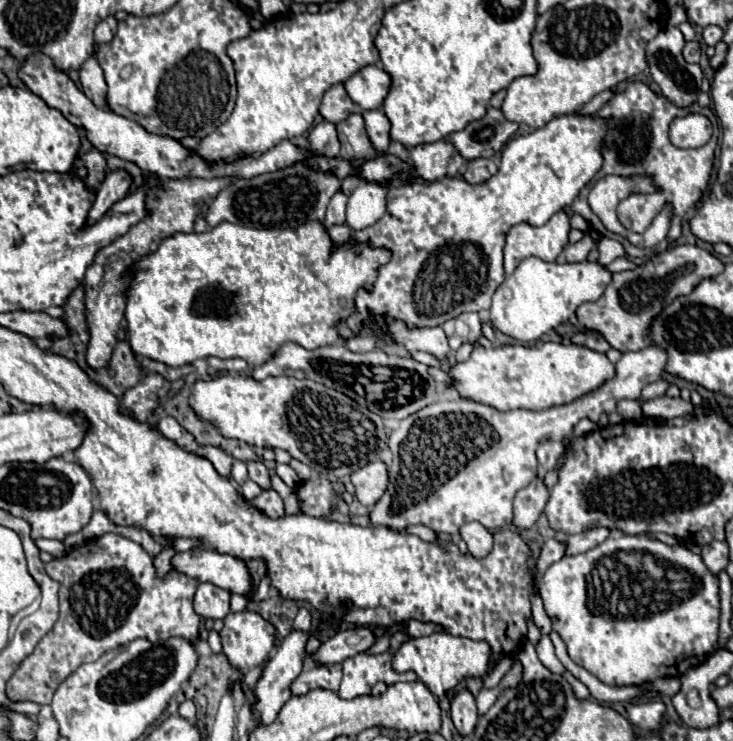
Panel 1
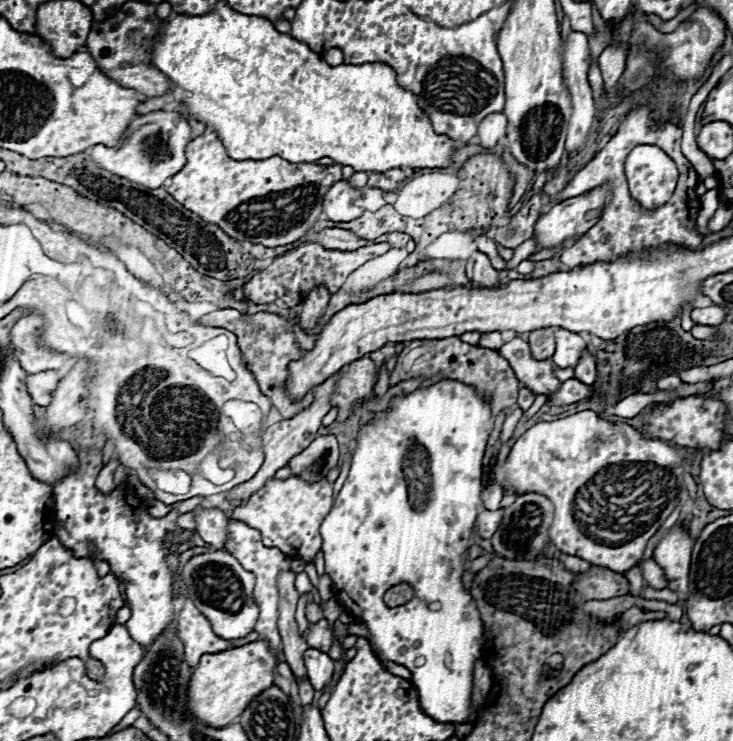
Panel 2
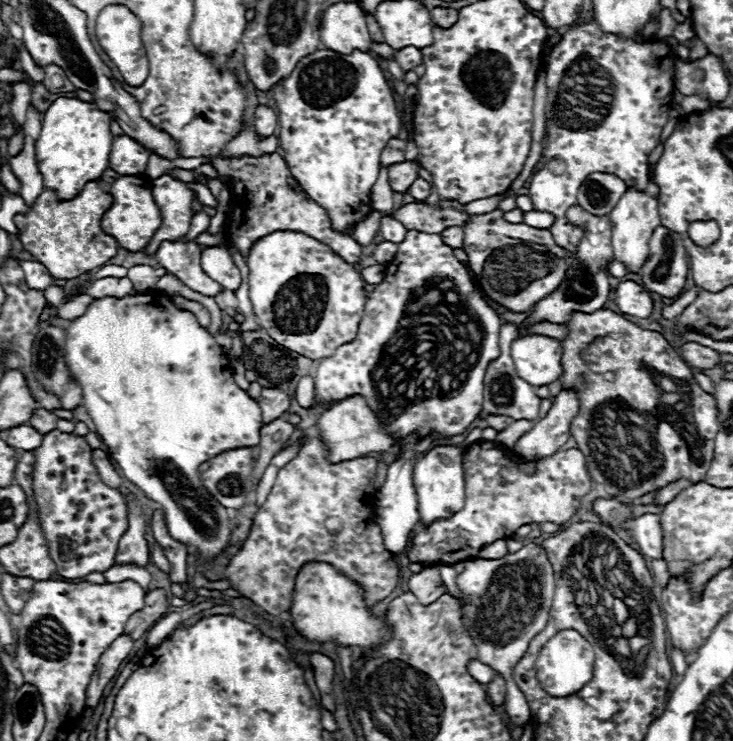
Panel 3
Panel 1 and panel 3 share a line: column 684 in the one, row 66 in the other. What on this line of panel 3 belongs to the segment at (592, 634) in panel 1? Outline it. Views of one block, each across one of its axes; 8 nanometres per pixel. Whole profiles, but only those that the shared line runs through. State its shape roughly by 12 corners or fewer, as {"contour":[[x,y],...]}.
{"contour":[[564,32],[546,66],[544,168],[554,242],[592,172],[646,190],[668,122],[664,40]]}

